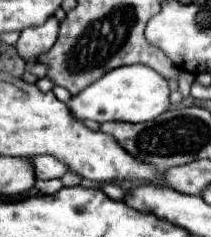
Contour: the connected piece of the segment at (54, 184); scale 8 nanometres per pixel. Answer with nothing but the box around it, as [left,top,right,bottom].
[35,179,63,195]

